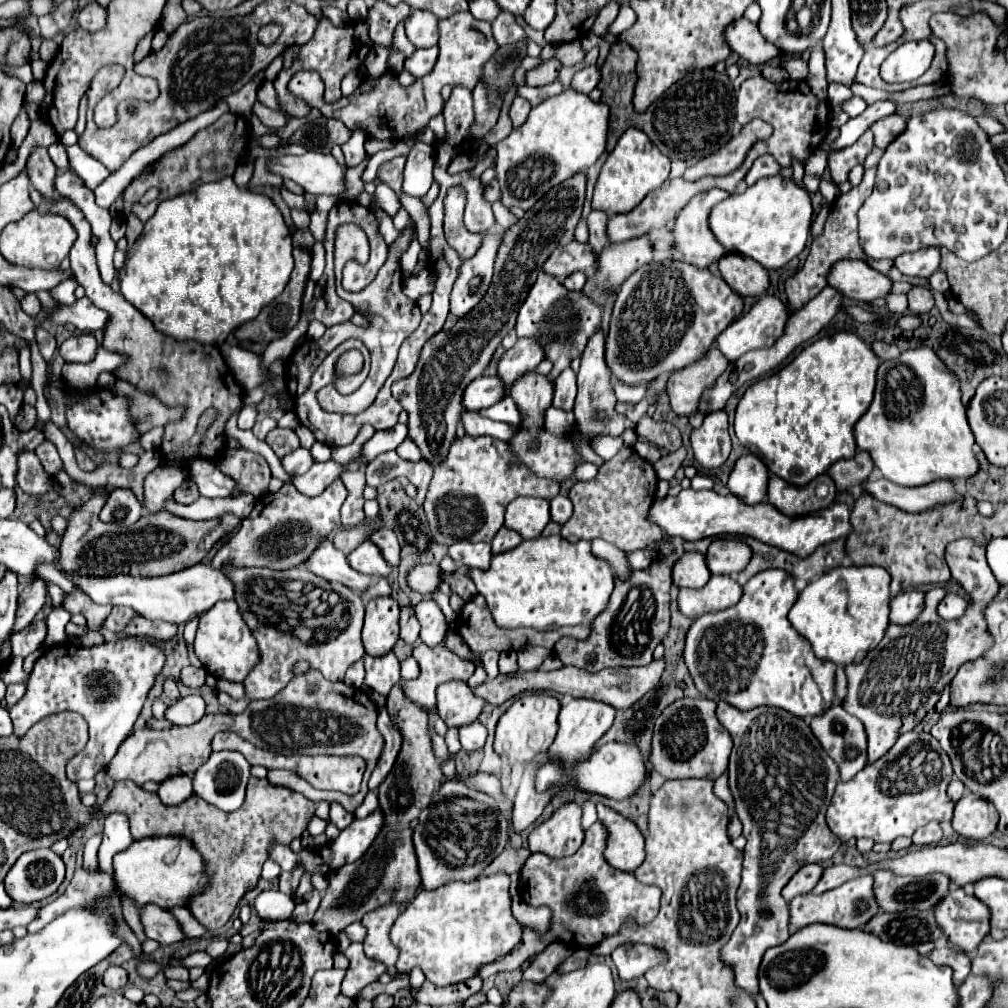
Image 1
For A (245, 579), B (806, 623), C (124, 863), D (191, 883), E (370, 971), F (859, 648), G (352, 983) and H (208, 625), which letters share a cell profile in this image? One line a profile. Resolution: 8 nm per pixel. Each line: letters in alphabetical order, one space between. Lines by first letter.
A
B F
C D
E G
H

